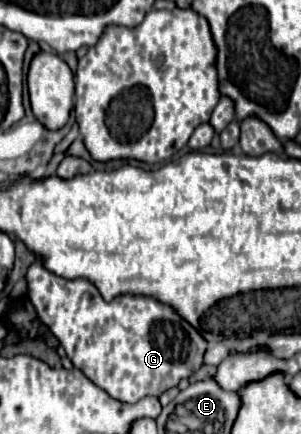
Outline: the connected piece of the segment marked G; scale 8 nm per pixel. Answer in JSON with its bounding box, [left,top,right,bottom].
[27,260,207,402]

